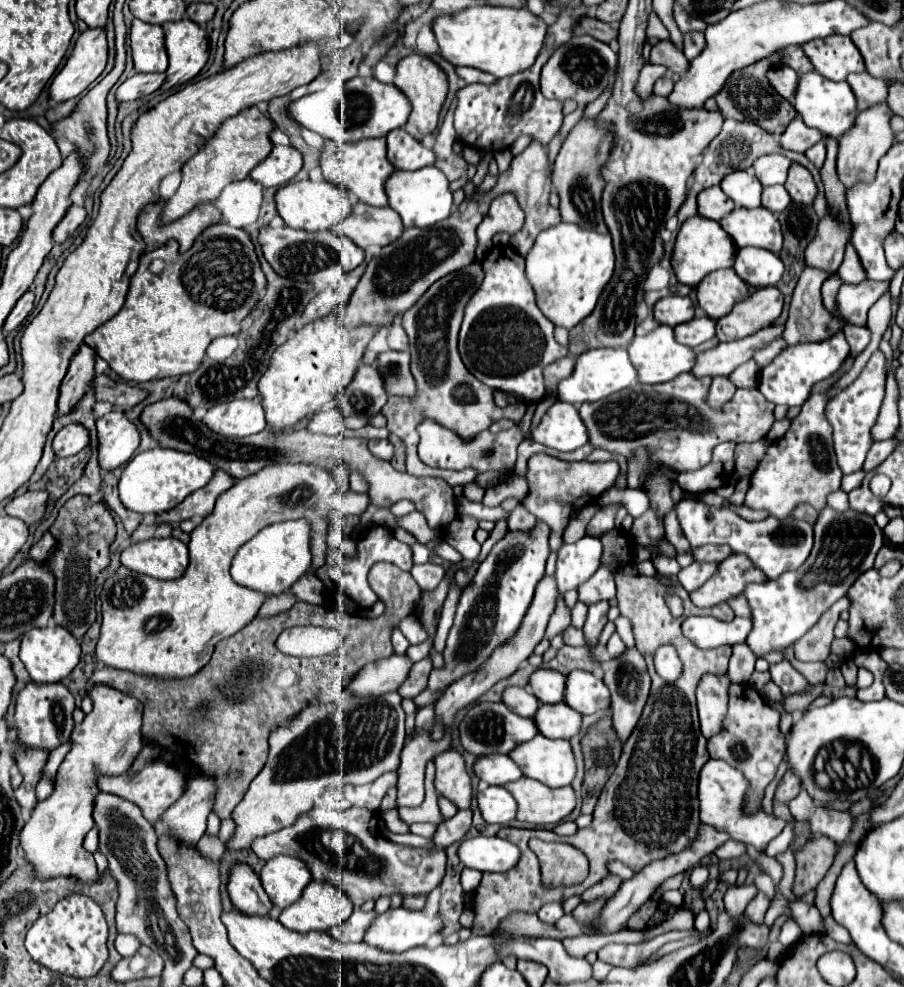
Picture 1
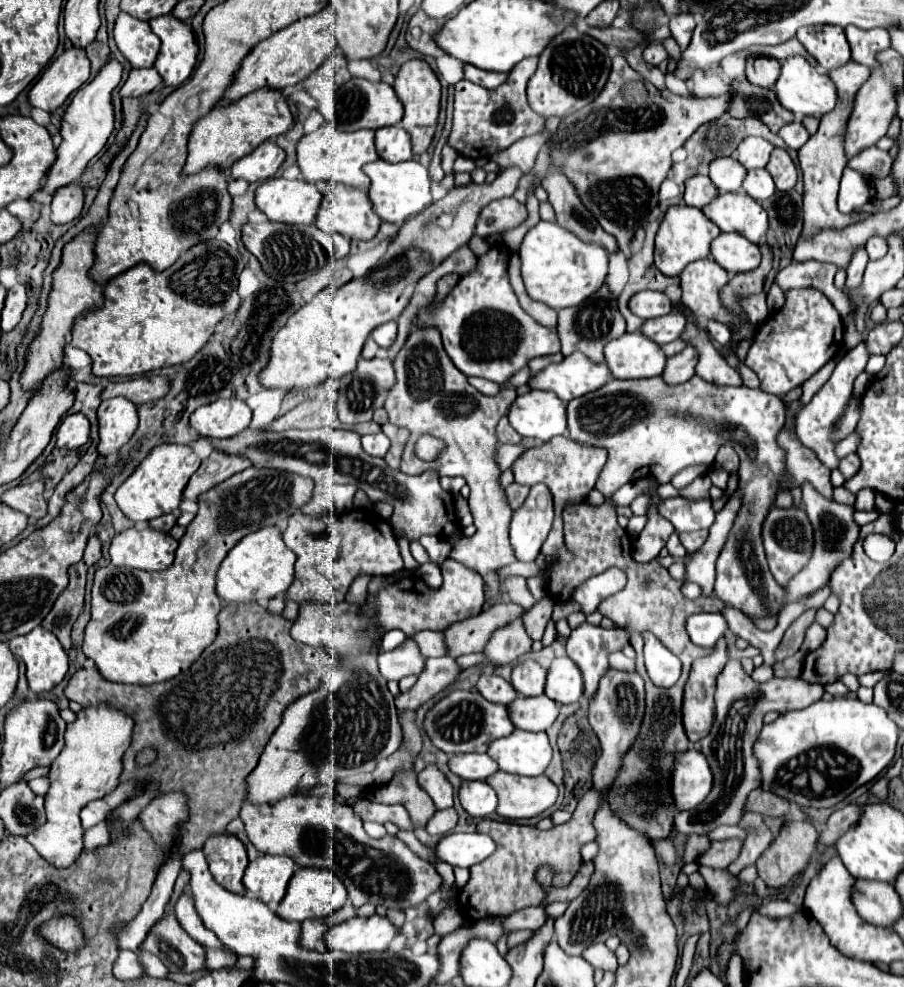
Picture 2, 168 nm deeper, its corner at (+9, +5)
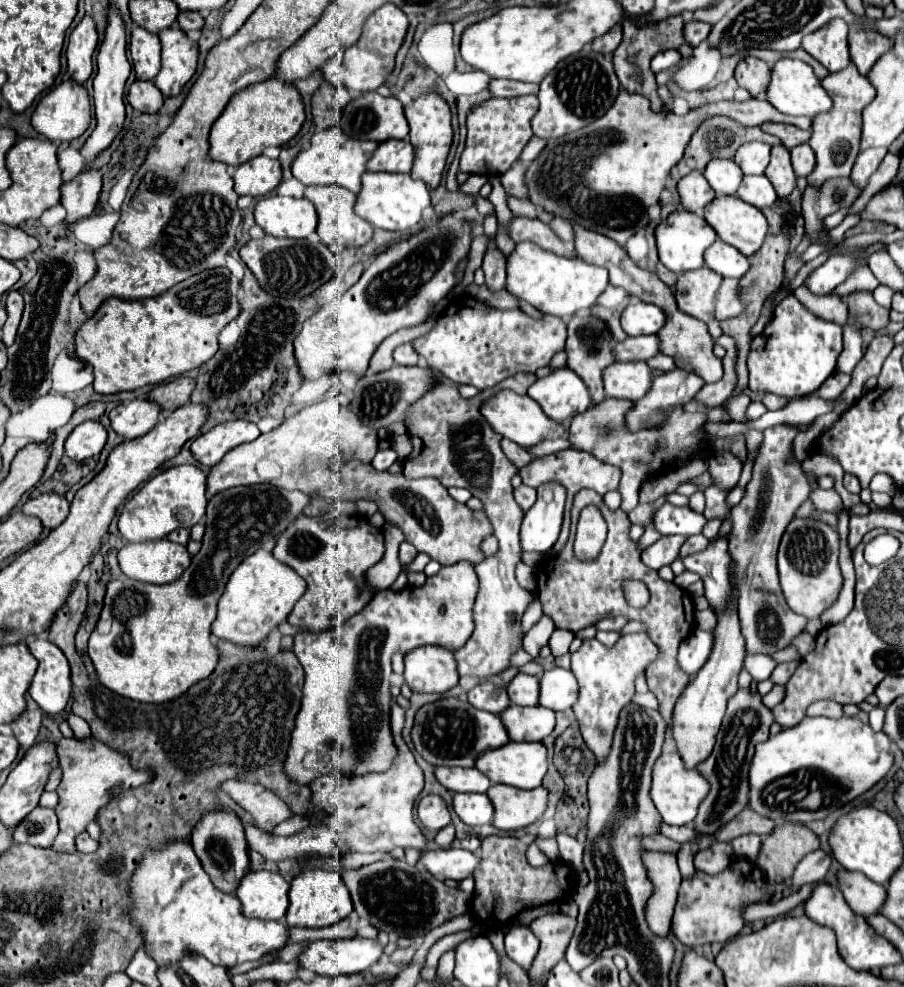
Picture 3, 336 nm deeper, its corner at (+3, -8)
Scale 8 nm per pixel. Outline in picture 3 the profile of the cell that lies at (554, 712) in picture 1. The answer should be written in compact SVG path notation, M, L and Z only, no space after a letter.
M511 704L509 708L505 708L505 712L499 714L499 718L513 742L541 742L555 728L555 712L549 708L541 708L541 706L523 708L523 706Z

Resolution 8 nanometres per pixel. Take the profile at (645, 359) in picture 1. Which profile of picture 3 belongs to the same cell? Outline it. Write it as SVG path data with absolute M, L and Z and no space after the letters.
M613 362L603 372L607 398L637 402L651 388L651 368L645 362Z

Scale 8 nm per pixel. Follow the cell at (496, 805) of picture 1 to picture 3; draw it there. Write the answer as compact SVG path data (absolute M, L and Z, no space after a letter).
M453 794L453 810L467 826L491 824L493 804L487 794Z

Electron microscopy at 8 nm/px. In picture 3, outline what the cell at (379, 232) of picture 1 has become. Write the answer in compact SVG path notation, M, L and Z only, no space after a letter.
M307 186L305 198L317 208L317 234L327 246L329 236L333 238L333 232L337 234L335 242L341 242L343 246L363 246L371 240L373 226L353 212L357 198L353 192L341 186Z

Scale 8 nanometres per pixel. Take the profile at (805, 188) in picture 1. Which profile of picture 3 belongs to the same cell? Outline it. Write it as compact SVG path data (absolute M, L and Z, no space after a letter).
M777 144L771 148L771 162L765 170L765 176L771 180L779 198L785 198L791 194L797 178L795 178L795 172L791 168L789 148L785 148L783 144Z

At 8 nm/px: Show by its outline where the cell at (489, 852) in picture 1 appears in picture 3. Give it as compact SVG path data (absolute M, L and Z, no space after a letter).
M439 848L423 852L419 862L439 880L465 880L479 864L479 854L459 848Z

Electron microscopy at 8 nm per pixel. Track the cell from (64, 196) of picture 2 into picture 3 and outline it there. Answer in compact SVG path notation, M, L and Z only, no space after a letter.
M87 168L79 172L73 180L63 182L61 186L61 204L67 210L67 222L77 222L93 214L95 204L101 192L103 172L95 168Z

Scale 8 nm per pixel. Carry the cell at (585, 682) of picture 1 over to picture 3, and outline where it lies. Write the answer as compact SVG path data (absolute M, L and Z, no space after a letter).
M551 668L539 680L539 704L555 712L567 710L577 700L577 680L571 670Z

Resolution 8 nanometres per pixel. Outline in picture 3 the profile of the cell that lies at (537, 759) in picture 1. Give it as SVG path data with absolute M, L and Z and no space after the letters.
M513 742L485 752L477 758L479 772L483 772L493 784L509 784L517 788L537 788L547 772L547 750L541 742Z

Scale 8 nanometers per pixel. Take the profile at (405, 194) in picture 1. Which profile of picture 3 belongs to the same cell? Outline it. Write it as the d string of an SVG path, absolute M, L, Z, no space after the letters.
M365 172L361 178L361 190L355 202L355 214L367 220L373 228L405 232L421 222L423 210L431 206L429 188L421 180L413 180L409 174L385 174Z

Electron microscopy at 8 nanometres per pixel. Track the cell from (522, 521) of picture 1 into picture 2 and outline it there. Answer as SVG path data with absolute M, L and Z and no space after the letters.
M511 483L511 485L505 489L505 495L507 495L509 507L511 507L513 511L517 511L517 509L523 505L523 501L527 499L527 495L529 495L529 487L519 487L517 483Z

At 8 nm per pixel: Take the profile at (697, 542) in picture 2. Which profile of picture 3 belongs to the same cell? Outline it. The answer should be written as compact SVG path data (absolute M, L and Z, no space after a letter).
M697 534L697 536L689 536L689 538L685 540L685 544L681 546L679 556L681 556L681 558L685 558L685 556L689 556L689 554L701 552L701 550L705 550L705 548L707 548L707 544L709 544L709 540L707 540L705 536L701 536L701 534Z

